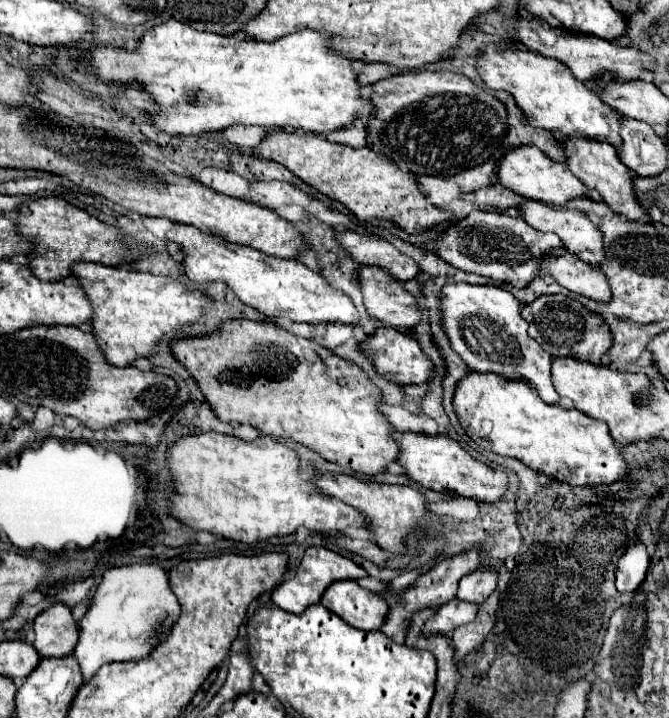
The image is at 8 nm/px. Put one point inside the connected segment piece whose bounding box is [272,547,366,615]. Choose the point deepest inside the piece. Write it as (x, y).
(320, 567)

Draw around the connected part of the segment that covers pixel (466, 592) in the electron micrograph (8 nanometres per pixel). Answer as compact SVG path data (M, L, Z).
M478 569L478 571L474 571L474 573L460 579L456 599L480 605L496 589L496 581L498 581L498 575L494 571Z

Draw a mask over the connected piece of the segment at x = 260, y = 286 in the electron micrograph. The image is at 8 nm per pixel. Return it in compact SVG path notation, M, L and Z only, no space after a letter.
M180 225L166 237L184 247L184 271L192 281L224 281L236 293L236 297L240 297L242 293L242 303L258 309L268 317L286 317L302 323L342 325L356 325L360 321L360 313L346 293L334 289L320 273L308 269L296 259L276 259L252 247L230 245L224 243L224 239L202 233L190 225Z

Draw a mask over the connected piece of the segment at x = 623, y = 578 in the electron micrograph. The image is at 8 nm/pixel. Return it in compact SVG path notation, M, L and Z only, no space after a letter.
M642 543L632 545L622 559L618 561L618 569L616 569L616 589L620 593L632 593L640 587L640 583L646 577L648 571L648 553L646 547Z

